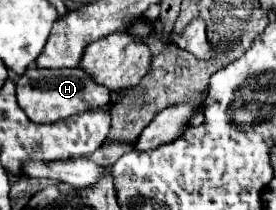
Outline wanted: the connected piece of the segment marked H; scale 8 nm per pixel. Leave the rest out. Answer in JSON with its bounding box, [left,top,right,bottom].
[16,65,110,123]

